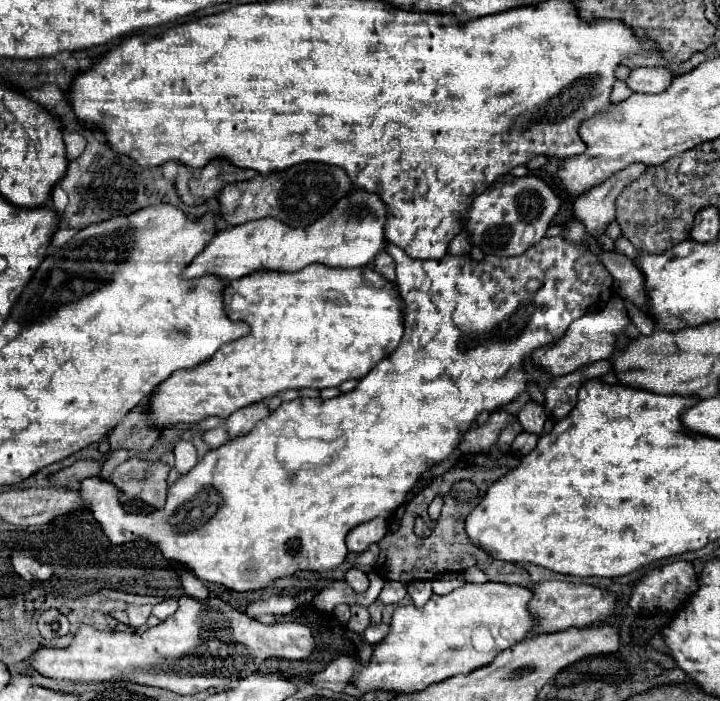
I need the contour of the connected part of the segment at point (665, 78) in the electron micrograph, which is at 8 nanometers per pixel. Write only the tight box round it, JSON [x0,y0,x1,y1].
[628,68,676,92]

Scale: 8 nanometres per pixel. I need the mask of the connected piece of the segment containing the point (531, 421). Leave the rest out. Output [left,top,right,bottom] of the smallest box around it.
[518,402,546,436]

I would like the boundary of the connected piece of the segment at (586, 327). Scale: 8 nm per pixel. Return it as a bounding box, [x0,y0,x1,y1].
[534,296,632,376]

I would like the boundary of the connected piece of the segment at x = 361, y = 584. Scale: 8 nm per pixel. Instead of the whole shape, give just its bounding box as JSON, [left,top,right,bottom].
[348,568,368,592]

